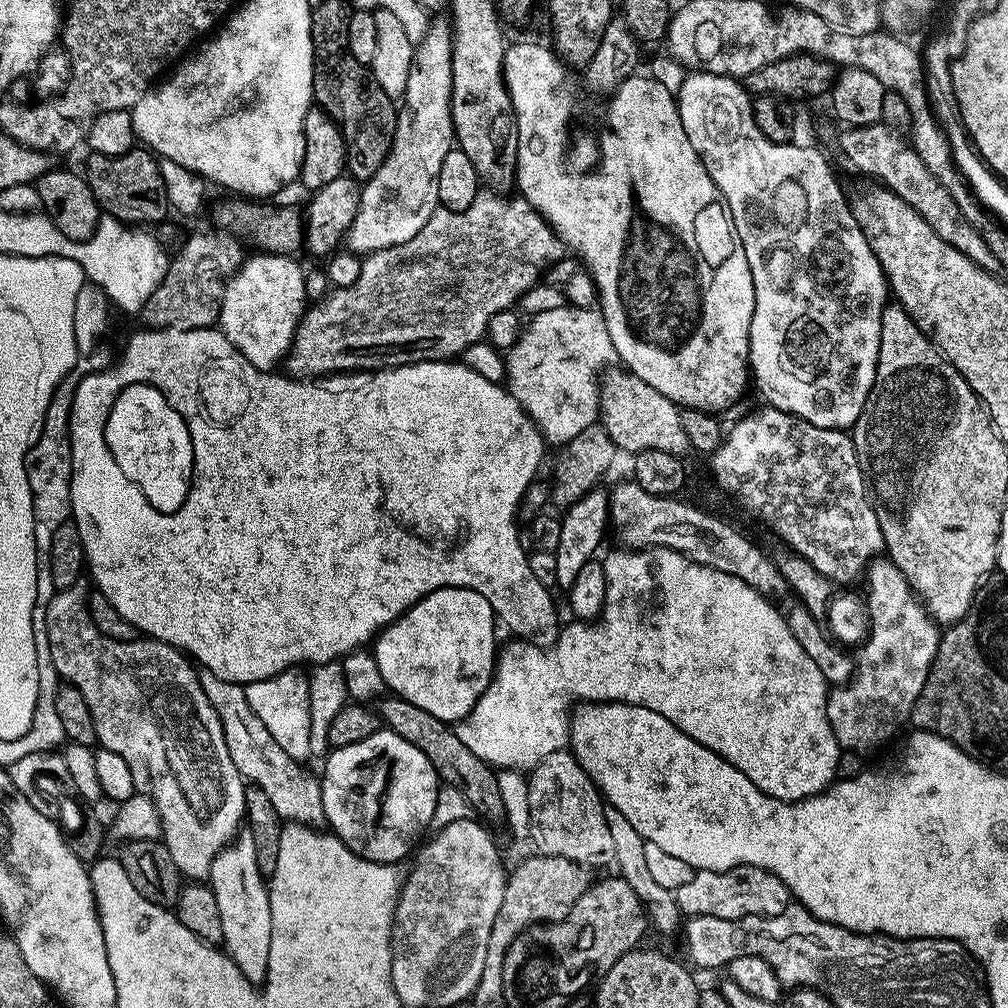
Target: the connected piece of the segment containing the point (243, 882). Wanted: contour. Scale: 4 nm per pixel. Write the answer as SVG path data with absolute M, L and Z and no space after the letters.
M246 830L241 831L231 844L227 844L214 858L207 883L214 898L218 898L218 915L222 917L223 951L242 970L252 984L263 985L267 978L267 962L270 955L271 912L266 877L258 870L258 858L254 858L254 838Z

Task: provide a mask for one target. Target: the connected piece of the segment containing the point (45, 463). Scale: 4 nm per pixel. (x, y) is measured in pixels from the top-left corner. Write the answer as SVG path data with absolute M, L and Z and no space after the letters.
M69 374L56 388L60 393L60 404L56 408L51 408L52 416L46 414L44 423L48 425L48 440L36 448L36 452L30 452L28 455L28 476L32 476L32 492L36 492L36 540L40 540L40 568L46 568L48 571L40 572L40 600L50 602L53 592L57 591L54 586L54 578L50 574L50 542L54 538L54 530L70 516L70 478L72 477L72 468L60 468L60 464L72 464L70 462L70 442L64 444L64 440L52 440L56 432L68 432L68 415L70 406L74 398L77 377Z

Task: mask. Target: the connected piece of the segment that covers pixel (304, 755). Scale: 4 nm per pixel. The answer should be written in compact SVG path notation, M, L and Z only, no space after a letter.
M288 669L265 680L247 685L244 689L250 710L262 718L262 726L270 730L274 742L290 754L290 758L301 762L311 757L310 750L310 686L309 677L299 669Z

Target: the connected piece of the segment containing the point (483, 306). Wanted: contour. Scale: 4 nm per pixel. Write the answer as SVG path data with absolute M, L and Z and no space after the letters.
M481 190L481 192L476 195L474 198L474 202L471 206L468 207L465 212L445 212L443 210L437 210L436 213L430 218L430 222L426 222L426 226L422 226L422 230L418 234L414 234L414 238L410 238L410 242L402 242L402 246L394 246L393 248L387 248L386 250L378 250L377 252L367 253L363 257L360 273L358 274L358 282L354 282L350 286L346 286L345 288L333 287L331 289L332 293L329 294L325 300L320 300L316 305L309 307L307 311L305 311L304 317L300 319L300 324L296 327L296 333L294 334L294 338L292 339L292 345L290 346L290 350L288 351L286 357L286 365L288 364L288 368L286 368L287 375L293 378L323 378L329 374L351 374L357 370L379 370L381 368L397 368L398 366L406 366L407 364L417 364L418 362L422 362L423 360L447 360L451 361L453 358L459 357L463 352L466 351L467 348L471 346L471 344L481 343L485 339L486 333L488 331L488 323L499 311L506 311L511 309L513 305L519 301L521 295L524 292L531 290L538 281L541 279L540 276L544 272L544 267L547 264L552 264L556 259L559 258L560 252L562 253L562 245L560 239L556 236L555 232L552 231L552 226L549 221L544 220L540 217L536 211L531 208L522 198L515 198L516 200L507 200L504 196L499 196L496 192L488 192L488 190Z

